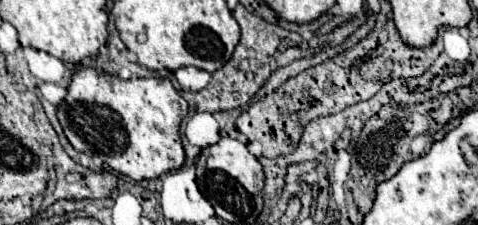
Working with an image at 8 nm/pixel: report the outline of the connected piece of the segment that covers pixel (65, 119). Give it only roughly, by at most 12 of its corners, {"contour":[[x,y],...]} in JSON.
{"contour":[[72,76],[76,150],[138,182],[184,164],[168,78]]}

